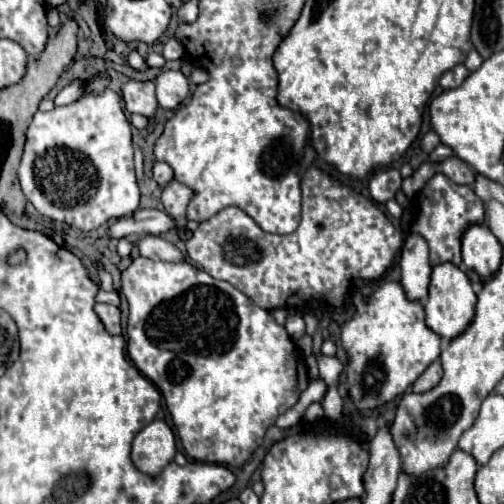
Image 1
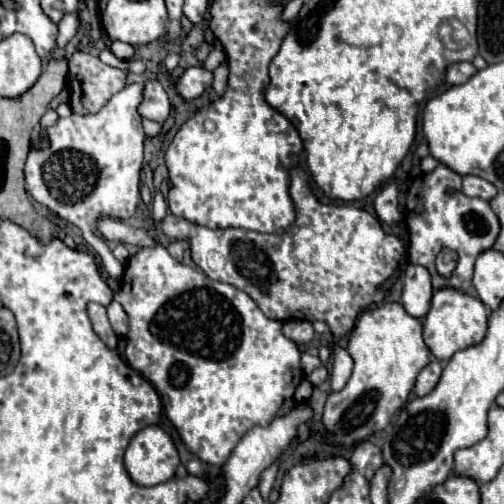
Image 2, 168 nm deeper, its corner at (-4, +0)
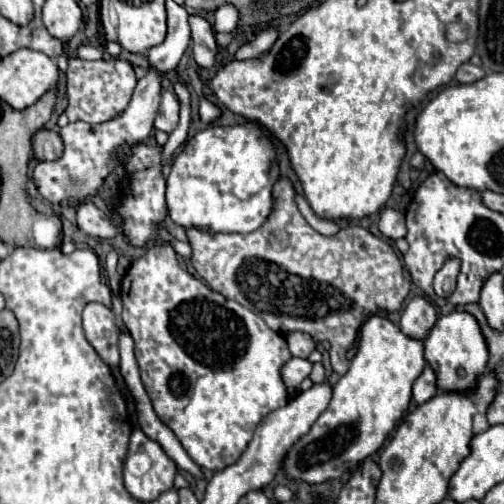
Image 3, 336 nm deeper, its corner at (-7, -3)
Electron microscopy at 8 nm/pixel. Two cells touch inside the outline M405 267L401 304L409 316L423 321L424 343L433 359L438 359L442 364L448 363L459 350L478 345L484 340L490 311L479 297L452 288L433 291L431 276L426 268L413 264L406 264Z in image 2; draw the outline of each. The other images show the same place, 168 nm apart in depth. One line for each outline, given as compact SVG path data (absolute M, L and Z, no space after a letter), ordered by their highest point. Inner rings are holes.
M406 264L405 267L401 304L409 316L423 321L428 315L433 297L431 276L423 266Z
M445 288L433 291L428 315L423 318L423 339L431 357L445 364L459 350L480 344L487 334L489 315L489 309L479 297L469 296L465 290Z

